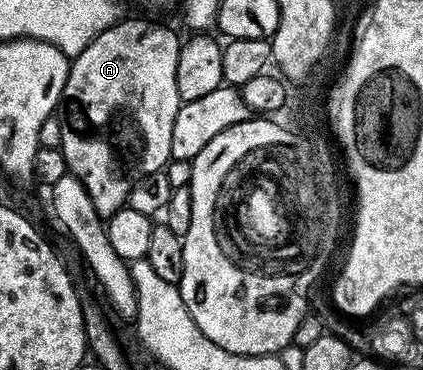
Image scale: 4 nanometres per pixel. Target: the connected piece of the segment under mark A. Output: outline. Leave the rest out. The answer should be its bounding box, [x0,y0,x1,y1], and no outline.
[60,18,180,220]

